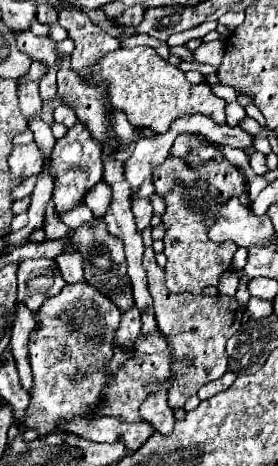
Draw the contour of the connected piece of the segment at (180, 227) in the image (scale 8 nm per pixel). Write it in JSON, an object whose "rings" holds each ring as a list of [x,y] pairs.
{"rings":[[[168,156],[154,170],[154,188],[156,194],[164,198],[166,212],[162,214],[164,234],[164,254],[168,258],[166,264],[166,286],[174,294],[202,294],[208,286],[218,286],[220,276],[232,270],[232,258],[238,250],[234,242],[214,244],[206,236],[206,212],[214,212],[218,204],[226,204],[230,198],[242,200],[242,204],[250,206],[248,184],[240,170],[236,170],[228,160],[210,160],[210,164],[202,164],[202,168],[186,166],[176,156]]]}

